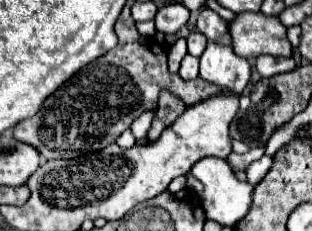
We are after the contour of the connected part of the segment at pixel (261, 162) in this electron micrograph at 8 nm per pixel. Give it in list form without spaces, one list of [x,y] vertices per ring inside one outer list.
[[[263,155],[261,159],[253,161],[253,163],[245,169],[247,181],[249,181],[251,185],[257,185],[257,183],[267,175],[267,171],[271,169],[271,163],[273,163],[273,157],[269,157],[269,155]]]

